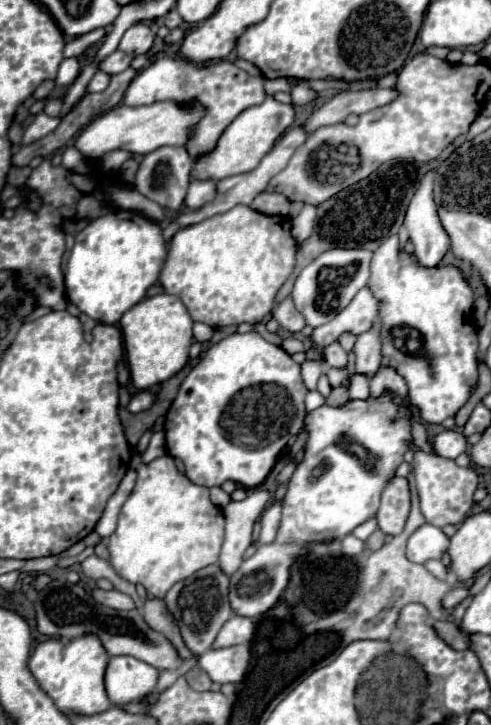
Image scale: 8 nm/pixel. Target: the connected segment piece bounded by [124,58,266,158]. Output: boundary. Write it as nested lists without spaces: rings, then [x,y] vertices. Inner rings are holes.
[[[160,58],[142,72],[138,72],[138,76],[130,82],[124,96],[124,104],[142,106],[154,104],[156,100],[176,100],[180,104],[188,104],[192,100],[200,100],[206,106],[208,114],[198,122],[194,136],[186,144],[190,156],[196,158],[212,150],[212,146],[216,146],[216,138],[220,138],[228,122],[232,122],[242,110],[264,102],[264,98],[264,78],[254,78],[228,60],[222,60],[212,66],[196,66],[182,58]]]

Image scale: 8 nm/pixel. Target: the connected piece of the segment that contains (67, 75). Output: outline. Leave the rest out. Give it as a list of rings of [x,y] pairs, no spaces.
[[[64,58],[58,66],[58,76],[56,76],[56,84],[58,86],[70,86],[80,74],[80,62],[78,58]]]

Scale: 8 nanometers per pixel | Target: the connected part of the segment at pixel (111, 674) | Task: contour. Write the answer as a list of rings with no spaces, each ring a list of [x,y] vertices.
[[[112,656],[106,668],[106,692],[114,706],[136,702],[156,688],[158,670],[132,656]]]

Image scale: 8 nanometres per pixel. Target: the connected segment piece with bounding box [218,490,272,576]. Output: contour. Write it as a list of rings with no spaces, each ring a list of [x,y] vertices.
[[[254,490],[244,500],[234,502],[224,508],[226,516],[226,538],[220,552],[220,568],[226,576],[232,576],[240,564],[246,548],[252,542],[252,528],[262,510],[272,500],[272,494],[268,490]]]

